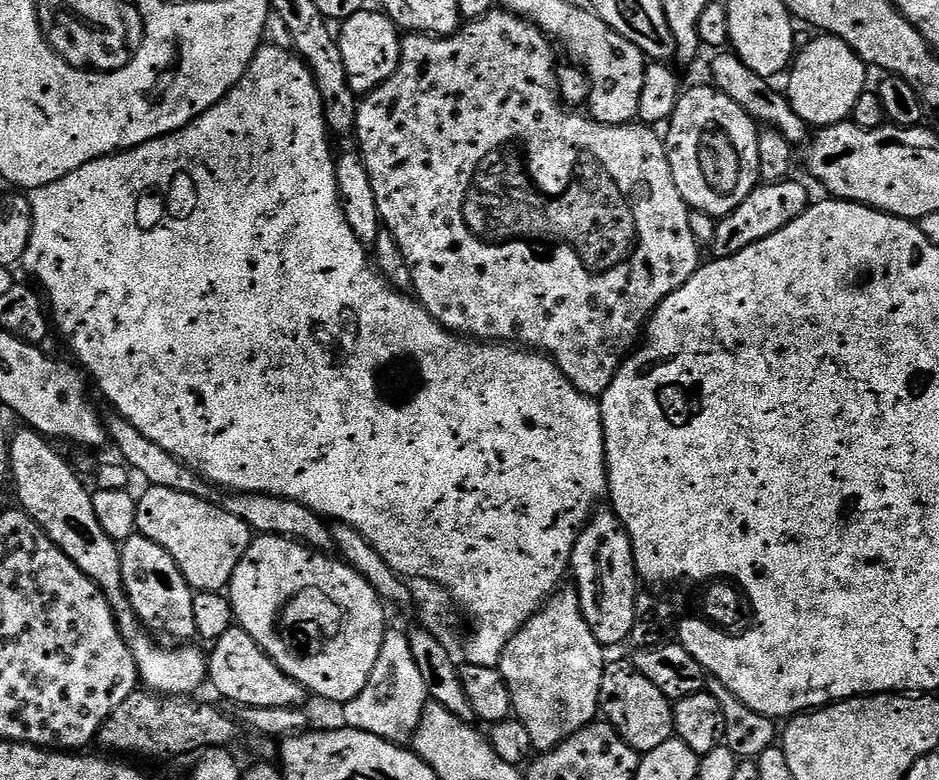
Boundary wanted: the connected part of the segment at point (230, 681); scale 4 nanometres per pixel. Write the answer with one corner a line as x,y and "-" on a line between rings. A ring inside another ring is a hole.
234,626
222,634
211,645
212,656
207,657
208,675
207,679
213,684
222,695
228,700
233,700
233,705
245,708
257,708
258,706
286,706
294,708
303,705
306,697
306,690
296,680
291,680
270,659
267,654
260,649
246,634
246,630
239,626

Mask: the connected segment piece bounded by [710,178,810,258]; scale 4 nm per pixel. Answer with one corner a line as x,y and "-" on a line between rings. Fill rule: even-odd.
796,178
779,180
776,184
761,183
730,215
723,217
717,223
716,233
710,245
711,255
719,258
738,254
746,250
746,246
782,230
809,207
808,192
796,181

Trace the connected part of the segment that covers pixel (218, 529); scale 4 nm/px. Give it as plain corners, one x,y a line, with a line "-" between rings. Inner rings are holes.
145,487
144,493
139,493
136,502
136,531
141,536
150,538
158,546
162,546
174,558
178,570
186,578
188,587
196,592
224,592
232,581
236,563
244,557
246,550
253,542
252,529
242,522
242,518
234,518
219,503
203,500
190,494
182,494
178,490

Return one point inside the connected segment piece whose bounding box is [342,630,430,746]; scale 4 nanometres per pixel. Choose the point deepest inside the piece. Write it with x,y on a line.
391,705

